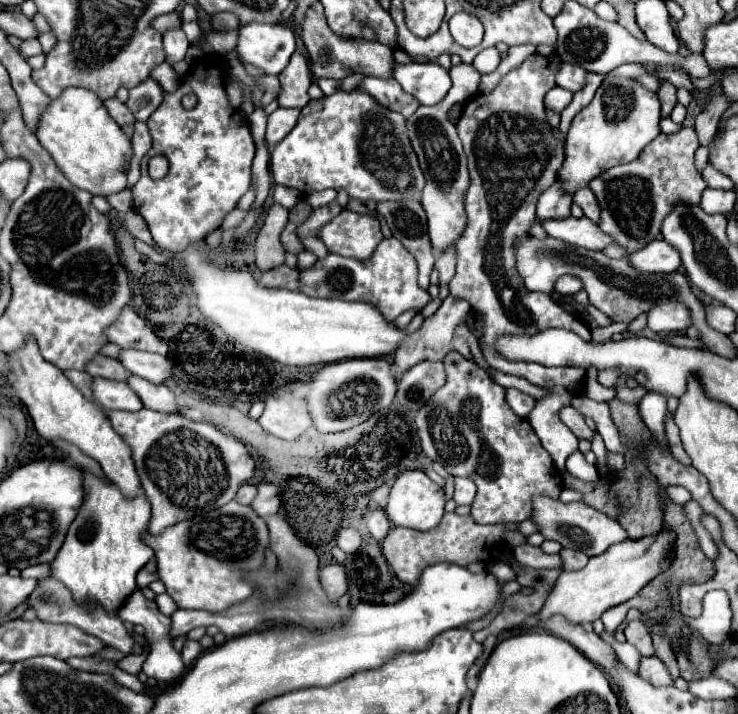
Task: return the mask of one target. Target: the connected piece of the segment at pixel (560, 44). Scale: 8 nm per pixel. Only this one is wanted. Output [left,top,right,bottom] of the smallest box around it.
[553,1,711,77]

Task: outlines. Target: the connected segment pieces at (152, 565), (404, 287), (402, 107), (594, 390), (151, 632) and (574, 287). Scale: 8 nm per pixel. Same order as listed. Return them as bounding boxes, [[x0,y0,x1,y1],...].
[[137,559,159,589],[299,237,431,323],[359,77,419,117],[585,367,616,402],[117,591,185,683],[555,275,583,295]]

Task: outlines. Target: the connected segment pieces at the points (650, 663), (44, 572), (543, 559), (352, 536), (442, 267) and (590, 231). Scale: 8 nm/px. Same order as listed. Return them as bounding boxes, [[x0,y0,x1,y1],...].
[[639,657,673,685],[21,565,49,579],[513,545,561,569],[337,527,361,553],[435,247,455,285],[541,217,613,251]]

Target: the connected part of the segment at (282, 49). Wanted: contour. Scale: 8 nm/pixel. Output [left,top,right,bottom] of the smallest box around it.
[239,23,295,75]

